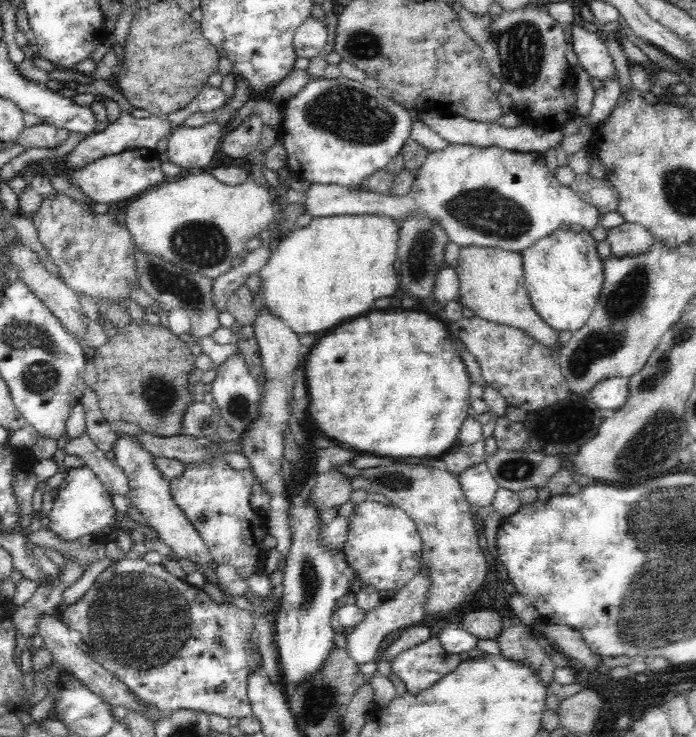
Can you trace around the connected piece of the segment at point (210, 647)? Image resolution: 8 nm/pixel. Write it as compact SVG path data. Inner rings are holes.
M122 558L118 562L114 561L114 564L109 565L97 576L94 584L84 596L65 607L64 612L60 612L60 615L66 626L82 635L82 642L89 646L93 659L126 684L141 704L158 707L158 709L166 712L176 709L200 710L207 714L216 714L226 718L234 716L234 718L241 719L252 715L252 704L248 699L248 682L255 673L261 673L263 664L258 642L252 638L252 632L254 632L254 626L256 626L256 616L228 601L220 602L220 604L212 602L210 596L206 592L202 592L202 588L196 588L187 581L174 577L164 565L148 564L140 558Z

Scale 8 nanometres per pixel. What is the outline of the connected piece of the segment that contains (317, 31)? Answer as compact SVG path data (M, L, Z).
M311 16L305 19L294 34L296 56L309 59L318 56L327 43L326 26L326 20L318 20Z

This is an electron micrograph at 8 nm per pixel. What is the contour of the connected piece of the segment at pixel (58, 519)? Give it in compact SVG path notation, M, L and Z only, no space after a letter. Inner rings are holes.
M77 467L68 470L54 499L47 499L46 512L49 517L49 530L53 530L61 540L76 540L83 535L96 535L99 529L112 527L116 522L117 508L113 495L104 488L103 482L90 467Z

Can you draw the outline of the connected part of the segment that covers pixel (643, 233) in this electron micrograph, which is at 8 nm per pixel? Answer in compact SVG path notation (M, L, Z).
M624 222L619 226L608 229L608 242L610 243L612 256L636 256L644 254L652 248L656 237L638 223Z

